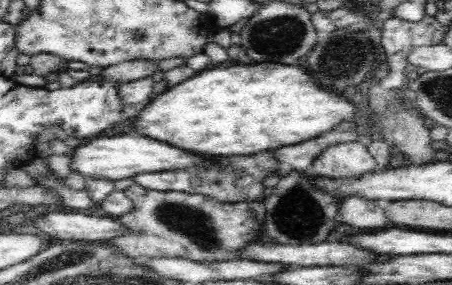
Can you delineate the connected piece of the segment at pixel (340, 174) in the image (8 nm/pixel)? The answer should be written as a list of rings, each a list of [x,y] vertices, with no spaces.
[[[361,142],[332,145],[316,157],[313,165],[314,171],[308,173],[334,181],[358,179],[374,173],[378,167],[366,144]]]

